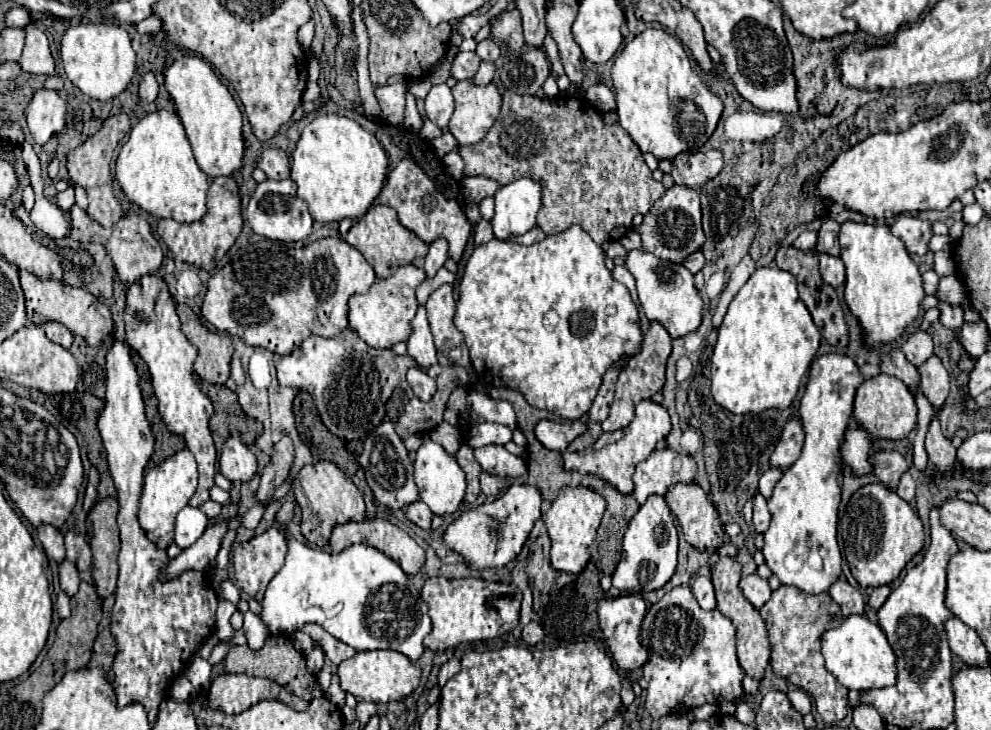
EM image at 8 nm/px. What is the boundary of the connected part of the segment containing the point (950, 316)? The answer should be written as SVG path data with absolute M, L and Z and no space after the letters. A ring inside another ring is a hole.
M939 300L937 308L939 308L939 312L941 312L939 322L941 322L943 326L953 328L953 330L959 332L961 326L963 326L963 310L961 310L961 306L953 306L953 304L947 304L945 300Z

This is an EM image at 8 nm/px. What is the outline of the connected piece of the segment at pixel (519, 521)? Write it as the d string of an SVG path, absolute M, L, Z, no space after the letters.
M513 484L501 498L485 502L457 518L447 528L443 540L449 548L459 552L471 568L501 568L521 552L533 524L541 518L541 504L543 494L537 486Z

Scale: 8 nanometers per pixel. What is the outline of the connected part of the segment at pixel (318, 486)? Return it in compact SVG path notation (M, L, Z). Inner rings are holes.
M319 460L317 464L307 464L299 470L293 492L297 498L297 504L303 510L303 522L301 532L311 542L311 546L325 546L329 542L331 530L335 524L343 524L349 520L363 520L365 518L365 502L359 488L343 474L341 468L337 468L333 462Z

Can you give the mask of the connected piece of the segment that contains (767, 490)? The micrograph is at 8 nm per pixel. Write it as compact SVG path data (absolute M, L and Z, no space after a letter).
M769 468L769 470L761 476L761 480L759 480L759 492L761 492L761 496L765 496L765 498L769 500L771 494L773 494L773 488L775 488L775 484L779 482L781 476L783 476L783 470L779 470L779 468Z

